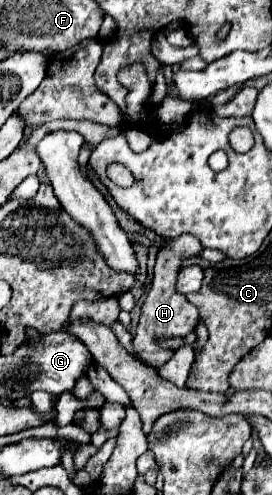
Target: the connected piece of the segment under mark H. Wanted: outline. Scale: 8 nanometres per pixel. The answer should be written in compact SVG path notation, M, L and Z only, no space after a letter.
M179 236L177 240L169 242L169 246L165 250L161 250L161 254L157 256L155 262L155 274L153 274L153 282L151 282L151 290L141 306L141 318L139 318L139 326L135 328L135 336L133 336L133 346L135 352L153 368L159 368L161 362L169 360L173 356L173 350L165 350L155 342L155 336L175 336L177 332L185 332L185 336L195 330L197 322L199 322L199 314L197 308L191 306L187 302L187 298L183 294L177 294L175 290L175 274L179 270L179 262L181 258L189 258L195 256L197 252L201 252L203 248L199 246L197 238L191 236Z

